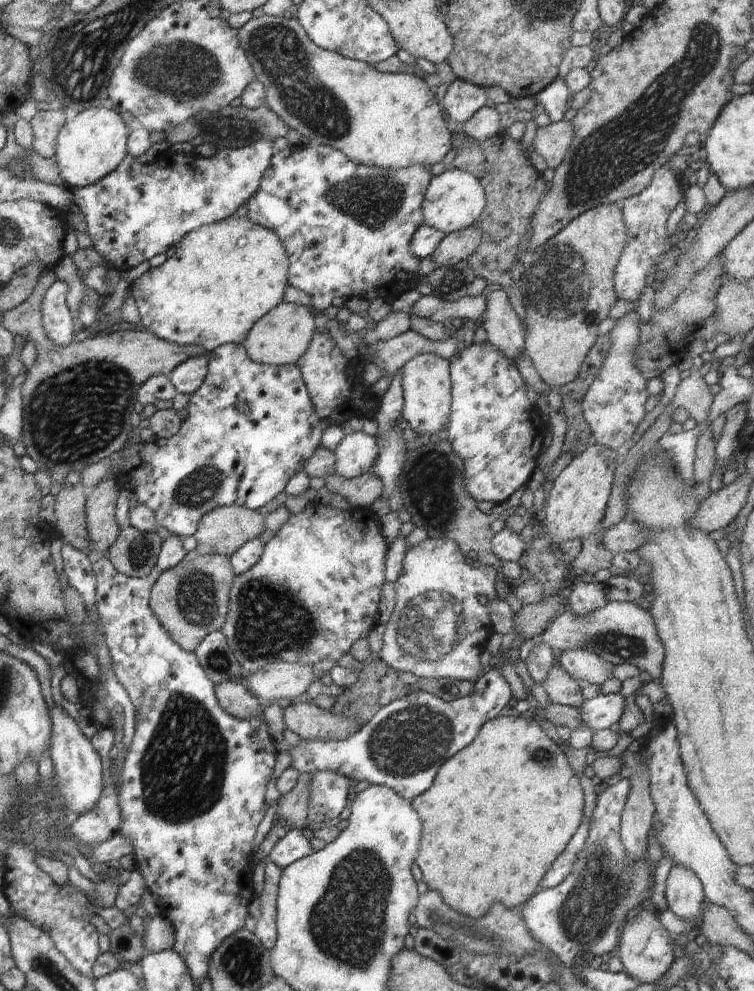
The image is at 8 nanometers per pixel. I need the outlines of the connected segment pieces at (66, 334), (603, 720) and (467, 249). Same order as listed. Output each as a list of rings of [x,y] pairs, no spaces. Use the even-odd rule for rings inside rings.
[[[56,280],[46,291],[41,306],[42,324],[48,339],[59,347],[69,345],[73,339],[72,314],[67,307],[68,285],[64,280]]]
[[[607,693],[586,699],[578,710],[590,730],[596,732],[618,724],[624,707],[625,698],[620,693]]]
[[[476,225],[447,234],[431,254],[437,266],[466,261],[481,243],[482,232]]]

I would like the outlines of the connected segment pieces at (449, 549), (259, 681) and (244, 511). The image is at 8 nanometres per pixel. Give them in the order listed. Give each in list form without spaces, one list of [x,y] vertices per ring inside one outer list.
[[[448,537],[428,538],[414,548],[408,548],[400,576],[393,582],[396,604],[385,624],[383,645],[378,656],[397,672],[410,672],[422,679],[456,679],[474,684],[487,669],[480,663],[480,655],[495,632],[489,617],[489,606],[482,604],[478,596],[484,594],[490,603],[498,599],[494,589],[496,574],[494,567],[472,563]]]
[[[279,662],[243,675],[250,682],[250,692],[264,705],[272,702],[286,704],[290,698],[304,694],[308,686],[317,680],[315,670],[307,664]]]
[[[238,504],[224,505],[212,509],[200,519],[196,534],[194,534],[197,540],[196,551],[201,555],[230,557],[248,541],[259,538],[265,530],[265,518],[260,511],[240,507]]]

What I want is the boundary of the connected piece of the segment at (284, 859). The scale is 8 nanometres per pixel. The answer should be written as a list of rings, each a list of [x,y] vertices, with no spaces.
[[[290,829],[278,840],[269,858],[282,868],[308,856],[312,852],[310,840],[304,837],[301,829]]]

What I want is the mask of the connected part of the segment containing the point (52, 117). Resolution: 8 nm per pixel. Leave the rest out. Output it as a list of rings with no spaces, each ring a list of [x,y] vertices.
[[[38,110],[29,123],[34,135],[32,150],[44,158],[54,159],[58,133],[66,124],[64,110]]]

